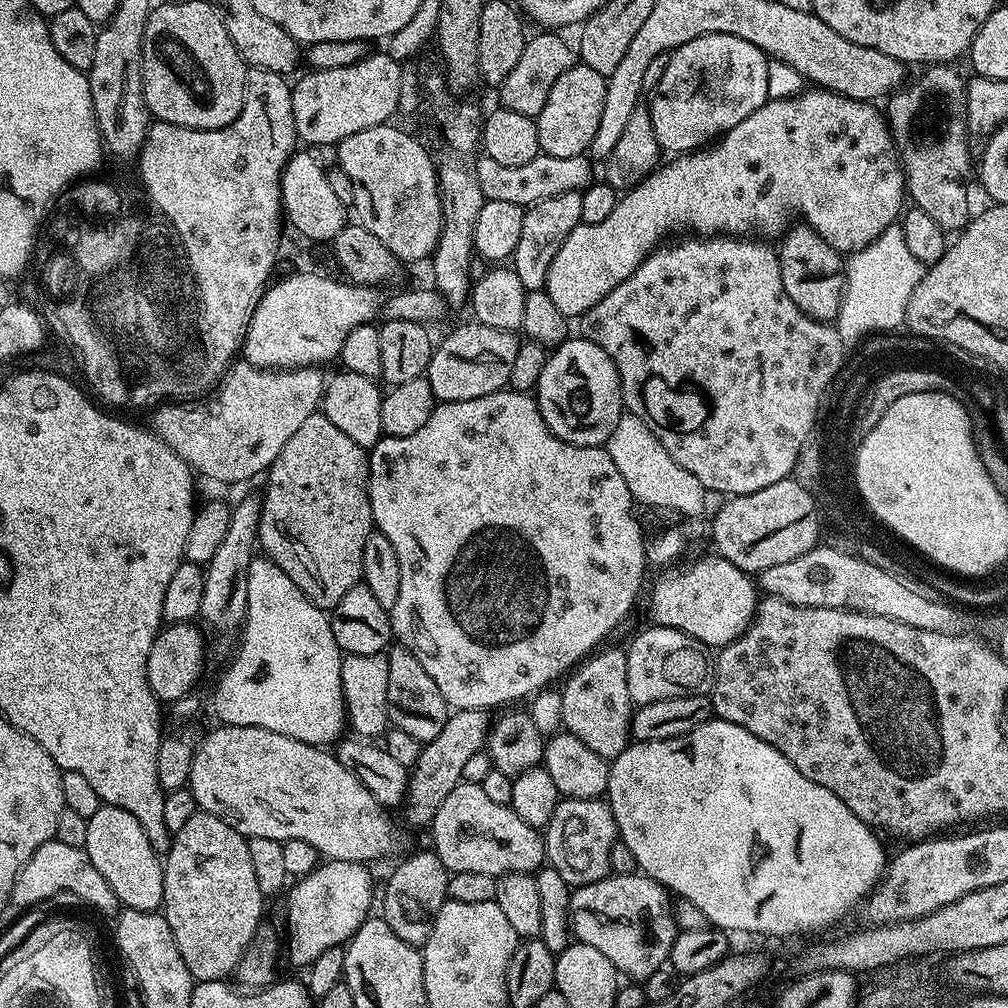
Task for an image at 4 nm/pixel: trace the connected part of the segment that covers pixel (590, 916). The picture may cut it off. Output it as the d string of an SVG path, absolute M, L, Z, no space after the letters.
M643 874L636 876L603 876L598 882L581 884L571 889L572 897L568 906L568 923L572 926L573 937L586 946L594 946L601 954L606 954L614 962L617 973L626 975L636 982L643 982L654 970L668 964L668 955L678 931L676 920L672 917L672 904L668 889L656 880Z

